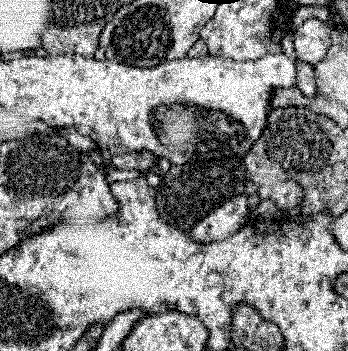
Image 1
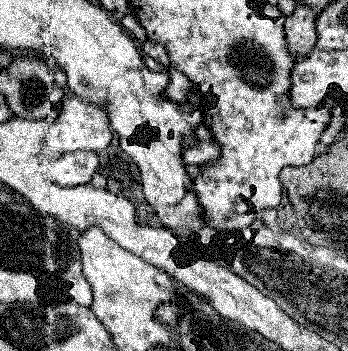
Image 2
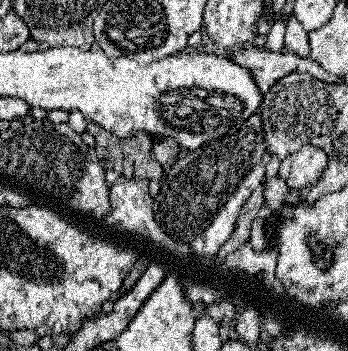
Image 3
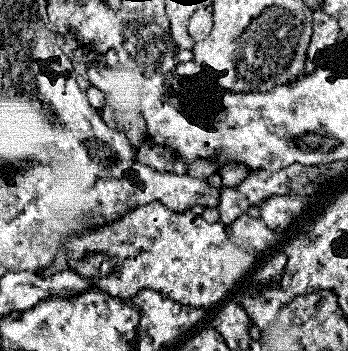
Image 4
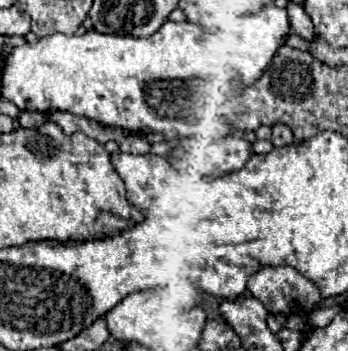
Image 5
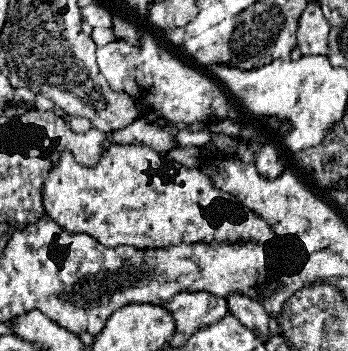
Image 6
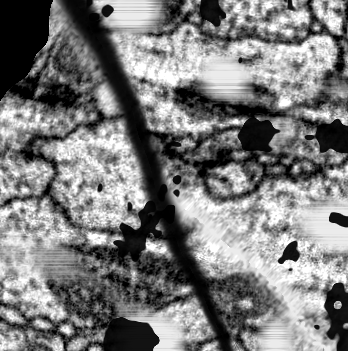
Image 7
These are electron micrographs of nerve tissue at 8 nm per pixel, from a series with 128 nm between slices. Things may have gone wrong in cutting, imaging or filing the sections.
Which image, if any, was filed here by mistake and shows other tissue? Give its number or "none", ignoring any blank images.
2

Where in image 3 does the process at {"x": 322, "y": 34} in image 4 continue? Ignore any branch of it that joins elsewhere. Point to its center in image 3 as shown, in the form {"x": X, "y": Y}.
{"x": 315, "y": 4}

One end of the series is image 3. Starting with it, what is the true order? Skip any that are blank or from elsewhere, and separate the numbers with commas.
3, 1, 5, 7, 6, 4

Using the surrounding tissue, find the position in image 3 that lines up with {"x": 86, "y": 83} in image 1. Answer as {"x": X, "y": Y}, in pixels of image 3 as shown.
{"x": 89, "y": 74}

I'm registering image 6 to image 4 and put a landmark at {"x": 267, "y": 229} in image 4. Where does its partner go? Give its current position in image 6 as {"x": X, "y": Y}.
{"x": 264, "y": 179}

